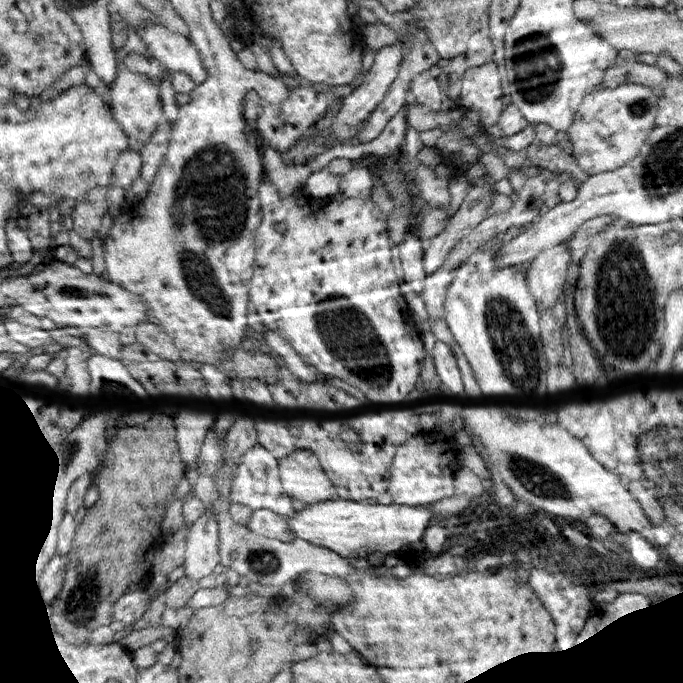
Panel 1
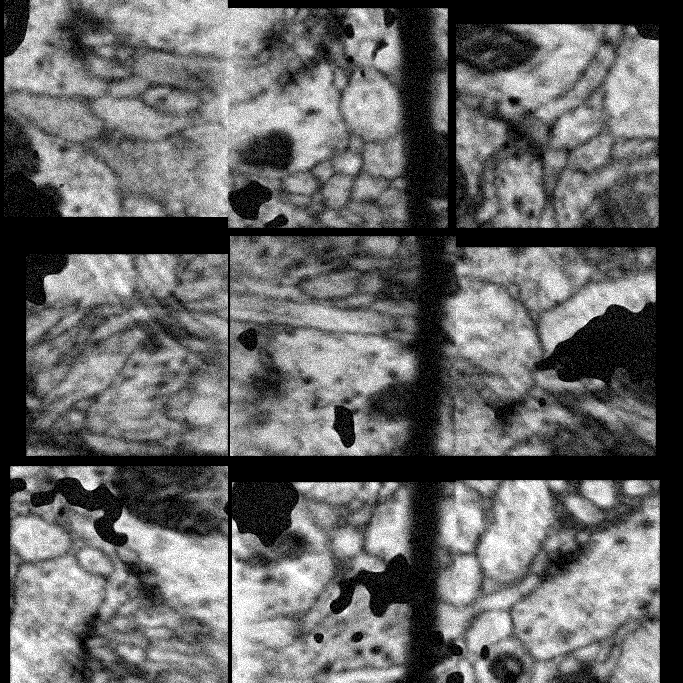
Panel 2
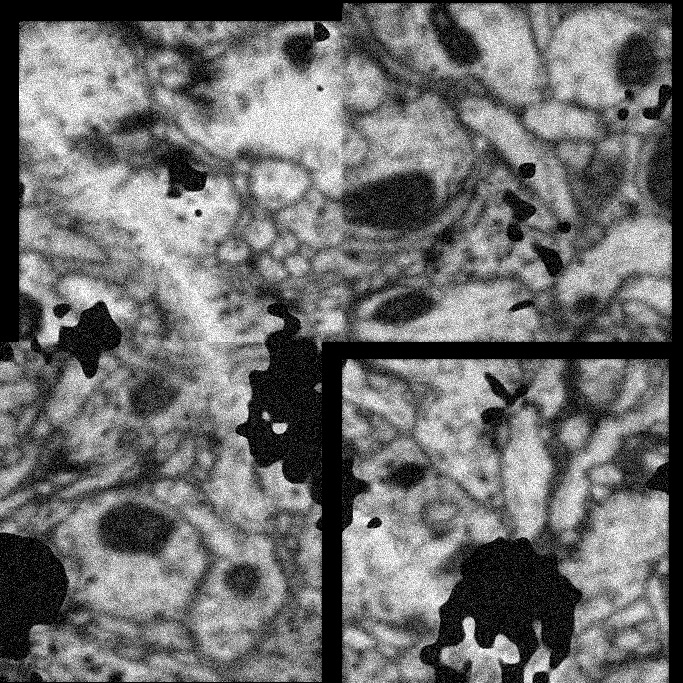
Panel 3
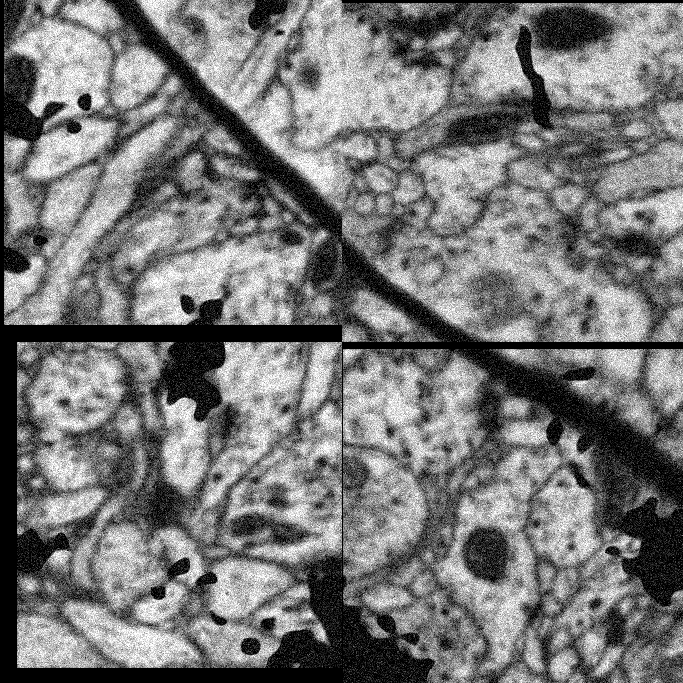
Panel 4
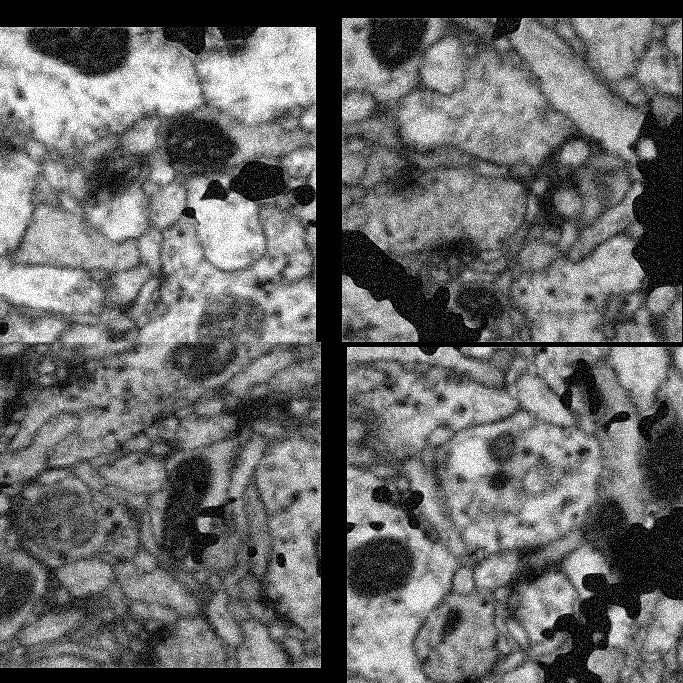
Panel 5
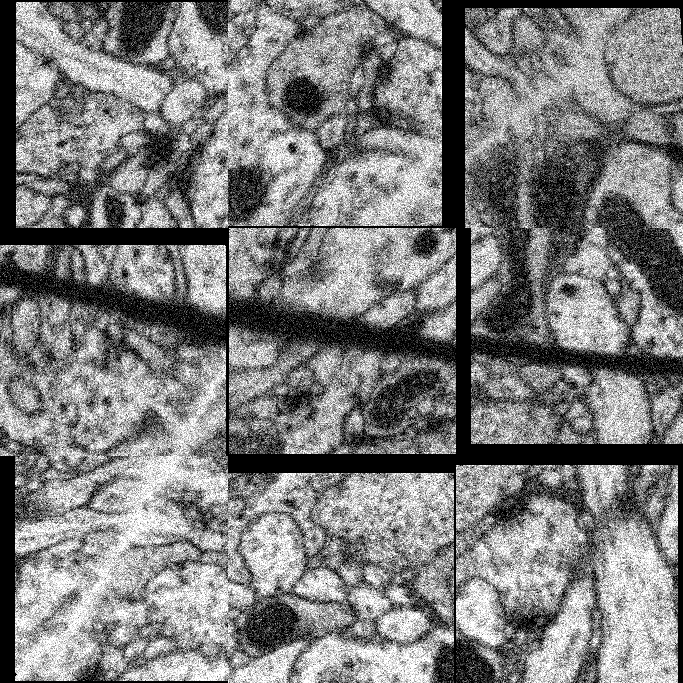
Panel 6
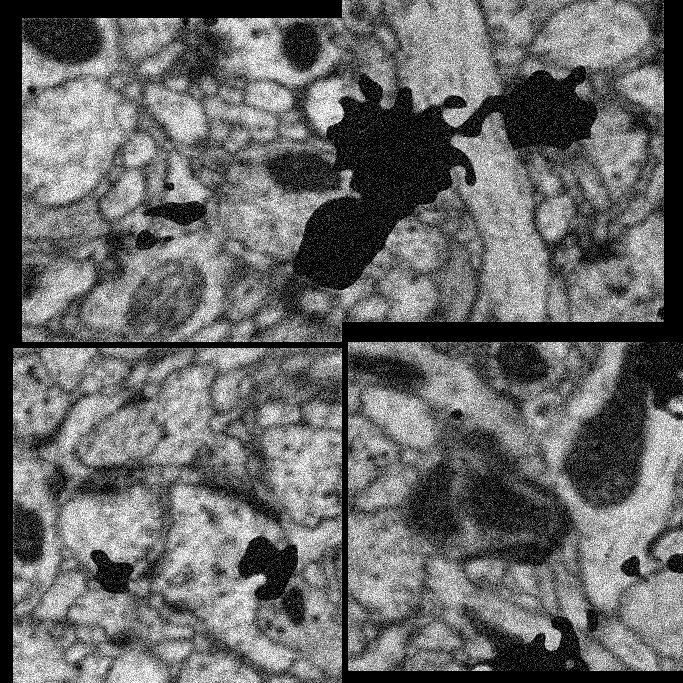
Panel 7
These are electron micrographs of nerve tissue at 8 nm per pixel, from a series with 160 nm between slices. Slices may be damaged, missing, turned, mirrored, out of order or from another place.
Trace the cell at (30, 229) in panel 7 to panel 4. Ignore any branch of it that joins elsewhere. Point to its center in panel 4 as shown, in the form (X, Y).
(673, 164)

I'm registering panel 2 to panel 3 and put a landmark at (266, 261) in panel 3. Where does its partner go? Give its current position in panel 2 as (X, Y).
(357, 185)

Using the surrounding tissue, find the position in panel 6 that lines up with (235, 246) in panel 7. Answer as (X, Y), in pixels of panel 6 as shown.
(307, 484)

